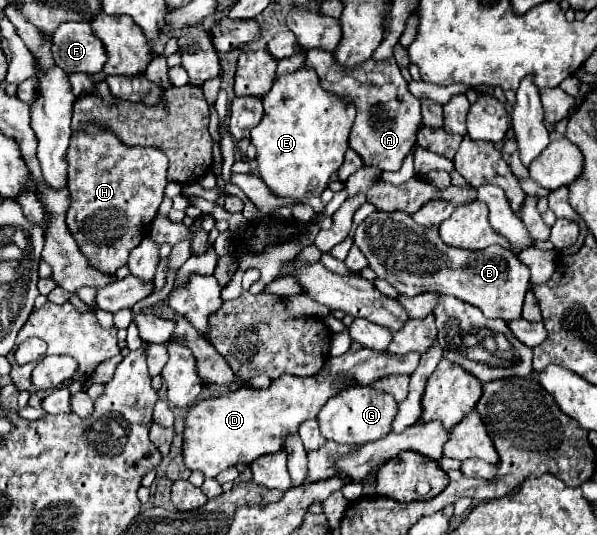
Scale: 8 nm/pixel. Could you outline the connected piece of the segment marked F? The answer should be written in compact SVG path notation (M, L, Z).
M88 22L60 24L52 34L52 56L64 72L96 74L108 56L102 42L92 34Z

